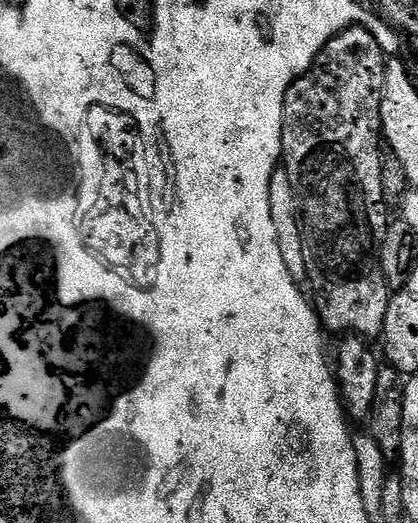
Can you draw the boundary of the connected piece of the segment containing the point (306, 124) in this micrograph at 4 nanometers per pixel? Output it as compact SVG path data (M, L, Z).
M350 26L340 32L318 53L318 61L310 67L307 74L295 78L294 83L282 101L282 157L284 168L288 172L288 180L292 180L292 188L298 205L298 223L302 229L302 243L304 244L304 264L306 265L306 282L312 295L313 309L318 311L318 321L327 331L339 330L342 336L361 336L367 340L379 337L384 328L384 316L388 312L391 289L386 285L386 277L378 259L378 247L382 245L382 235L386 233L388 225L388 207L382 200L380 188L380 168L384 150L384 135L382 132L382 93L386 91L386 68L388 56L376 44L376 36L365 26Z

